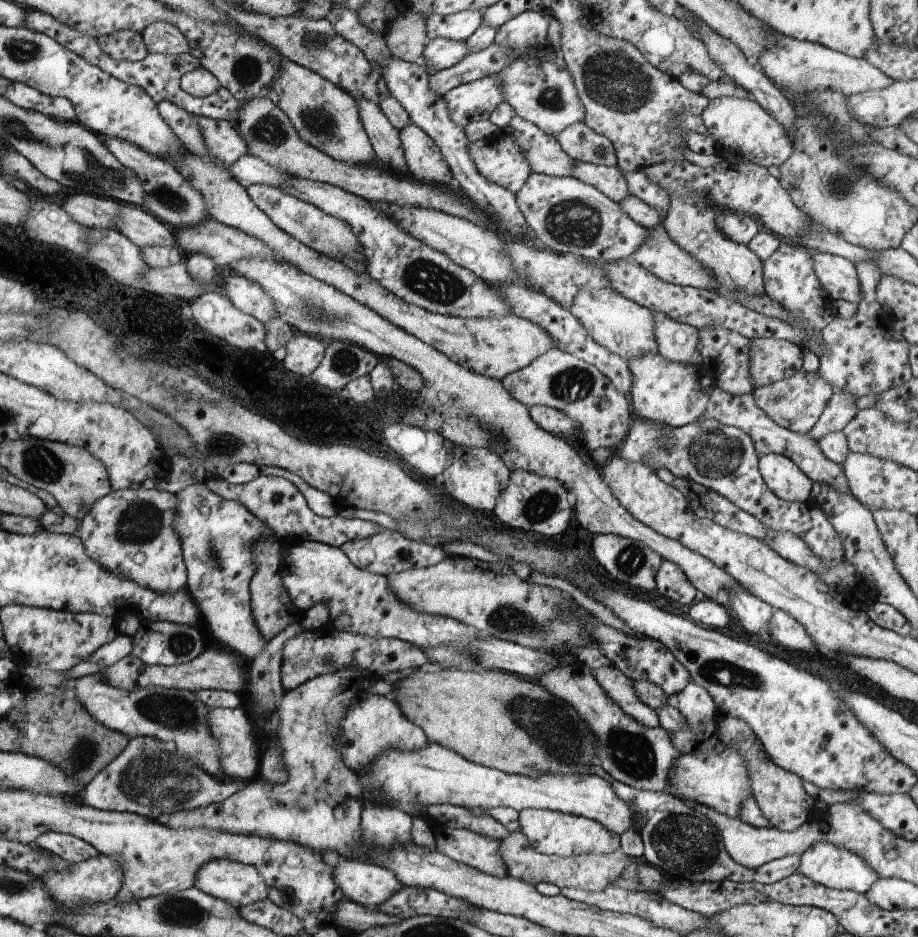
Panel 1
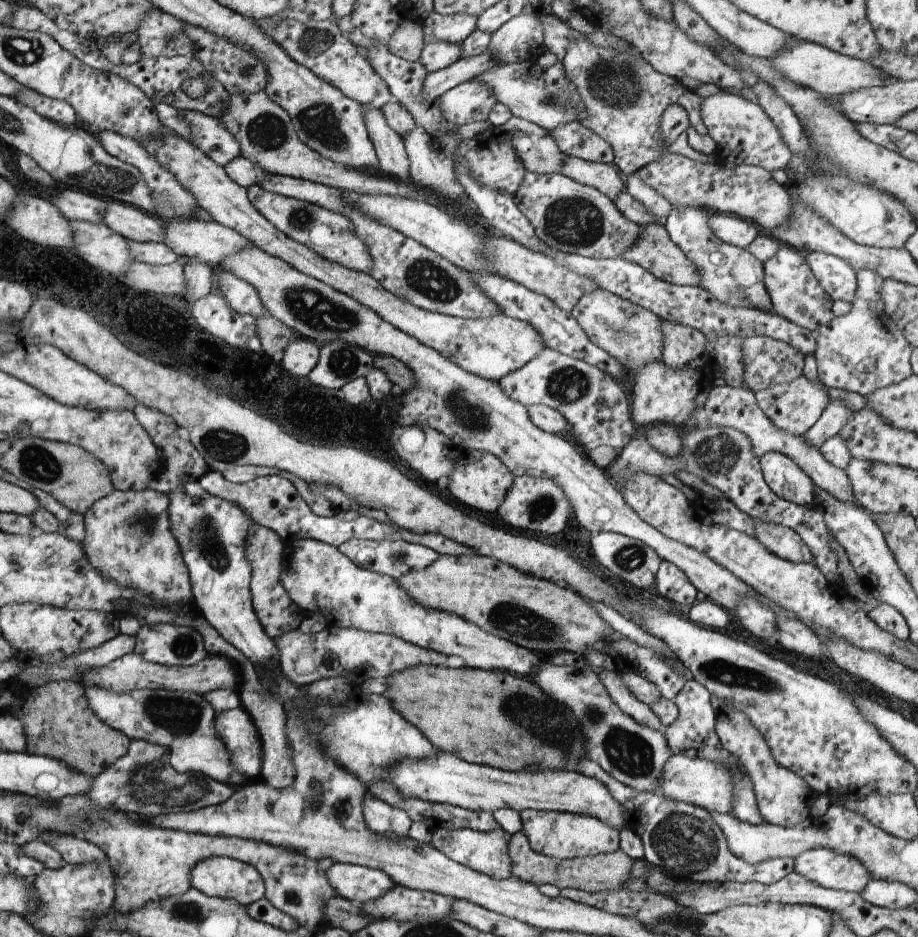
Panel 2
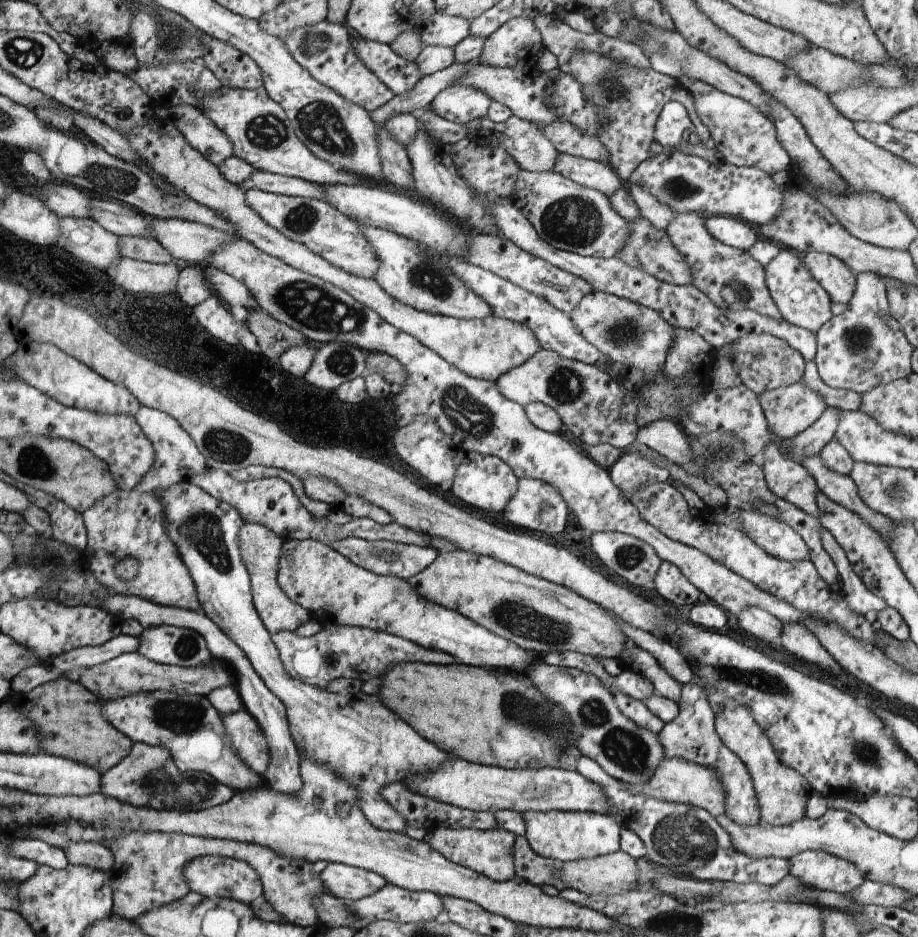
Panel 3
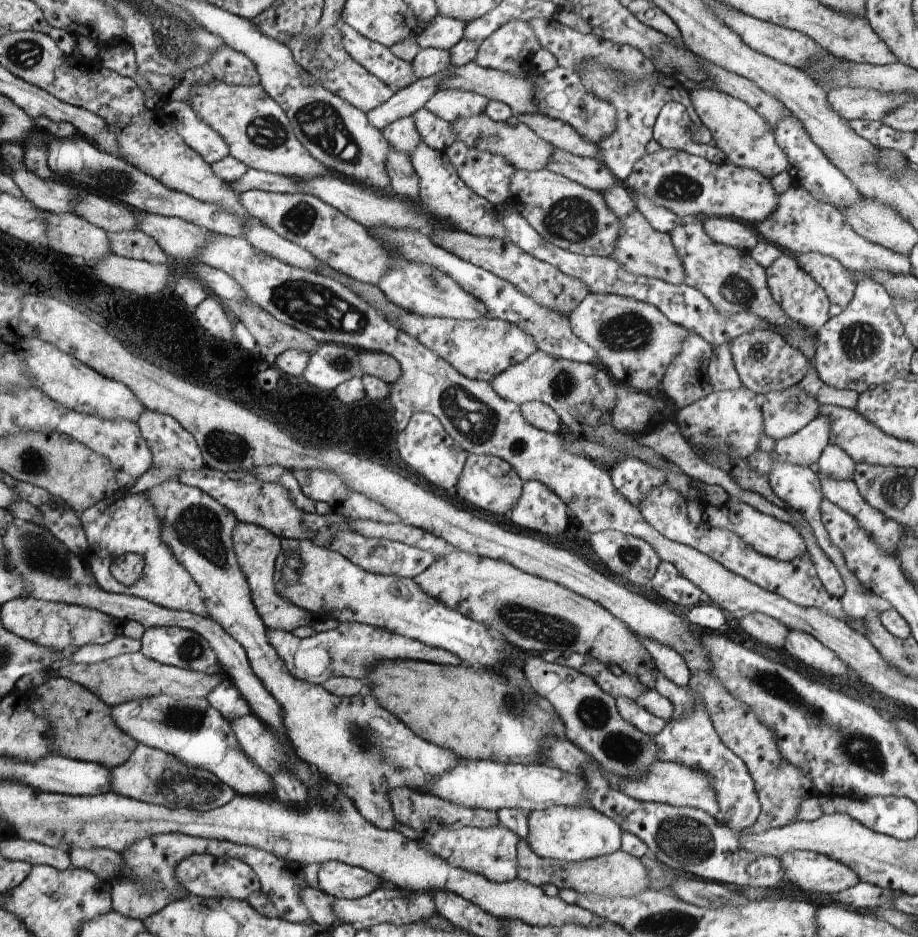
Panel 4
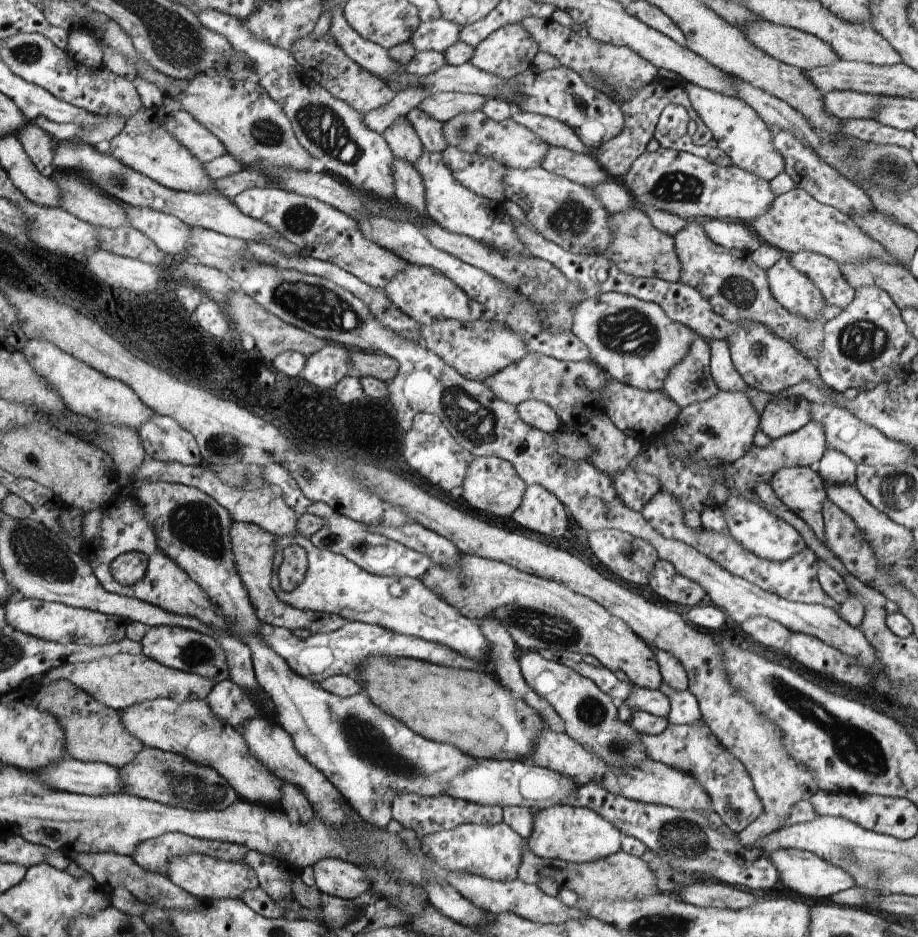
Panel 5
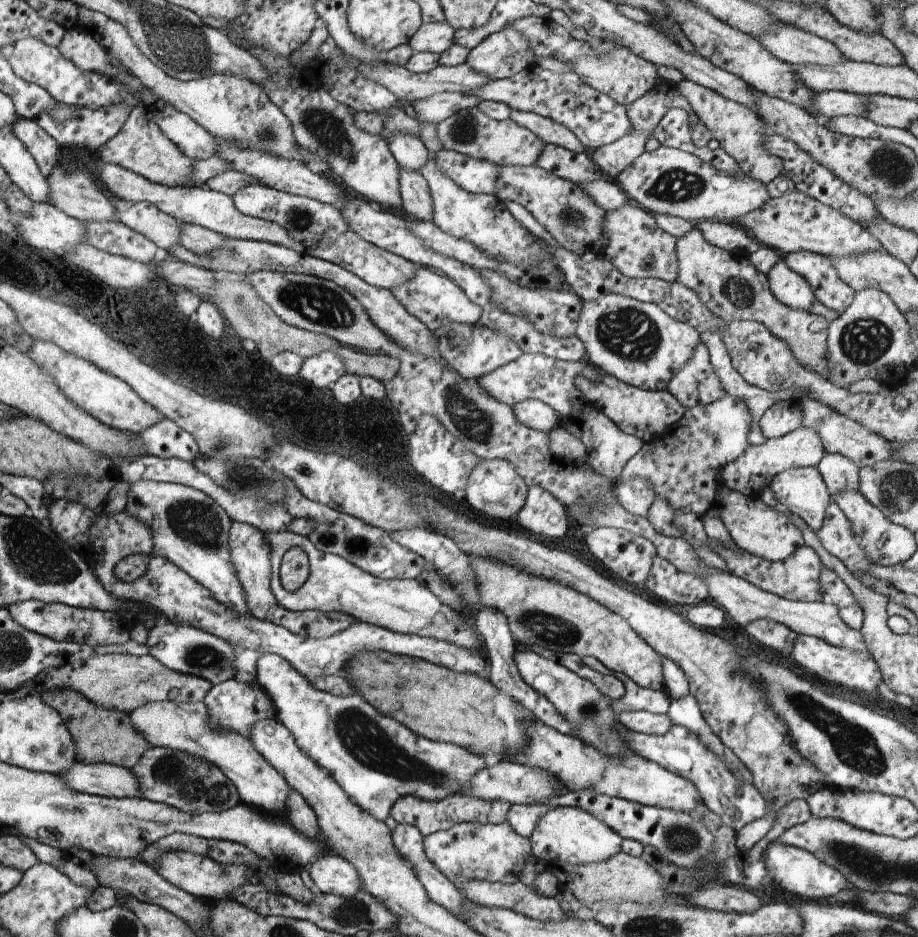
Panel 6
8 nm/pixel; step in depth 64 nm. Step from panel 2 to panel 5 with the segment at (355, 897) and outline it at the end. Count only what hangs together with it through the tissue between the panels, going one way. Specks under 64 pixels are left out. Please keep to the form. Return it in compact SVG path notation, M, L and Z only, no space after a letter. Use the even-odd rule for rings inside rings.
M323 858L312 865L312 871L314 886L333 897L353 899L369 889L363 870L339 858Z

